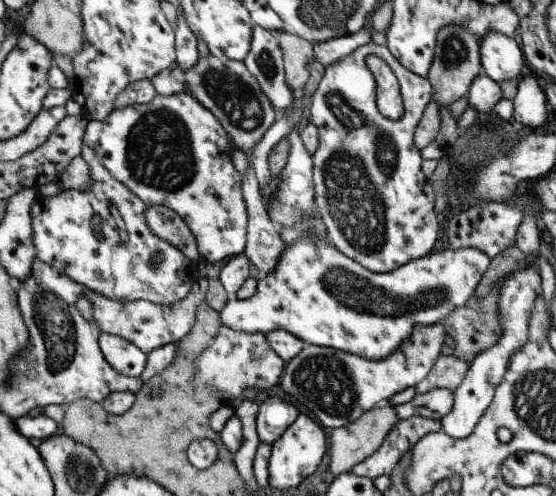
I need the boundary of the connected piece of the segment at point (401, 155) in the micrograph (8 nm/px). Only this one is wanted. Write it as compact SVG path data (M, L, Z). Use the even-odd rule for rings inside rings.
M370 43L358 47L356 51L350 53L350 56L341 58L339 61L332 63L332 65L327 65L324 75L322 75L322 79L312 95L311 100L310 119L312 120L312 125L316 125L319 139L318 149L313 153L314 203L316 214L323 219L327 239L332 241L332 245L338 252L356 261L356 264L360 264L362 267L372 270L374 273L388 273L393 269L399 268L401 265L412 262L413 260L418 260L432 253L432 249L436 247L436 241L438 241L438 231L440 231L438 223L441 220L441 215L434 210L434 191L432 190L427 175L424 175L424 172L420 168L423 159L421 158L420 150L415 146L413 140L416 127L422 116L424 116L424 109L426 109L427 105L432 101L432 86L429 79L408 71L408 69L391 55L386 46ZM368 55L380 57L382 61L386 62L392 68L392 71L399 81L404 115L402 115L402 118L398 119L398 121L386 118L378 112L376 107L377 81L375 80L374 74L370 71L370 68L366 65L366 57L368 57Z

